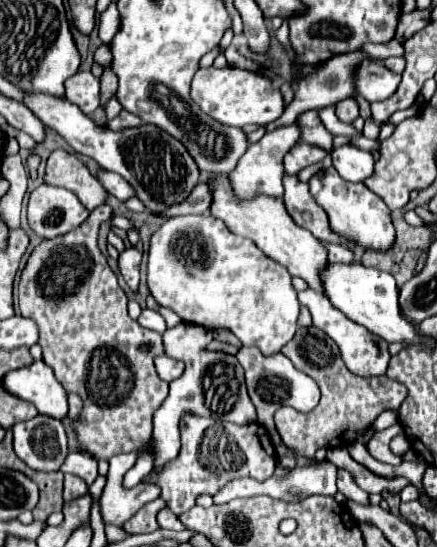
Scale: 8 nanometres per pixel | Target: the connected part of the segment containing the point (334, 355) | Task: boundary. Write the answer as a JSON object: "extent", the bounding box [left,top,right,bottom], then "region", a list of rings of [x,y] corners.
{"extent":[274,327,406,459],"region":[[[300,327],[282,353],[294,363],[298,371],[310,375],[322,391],[320,403],[310,413],[298,413],[290,407],[282,407],[274,413],[274,423],[284,445],[302,457],[312,459],[322,447],[330,449],[346,445],[348,439],[344,433],[348,431],[350,421],[358,421],[358,431],[368,429],[382,411],[398,411],[400,403],[406,399],[406,387],[390,377],[358,377],[350,373],[340,359],[336,343],[318,327]]]}

